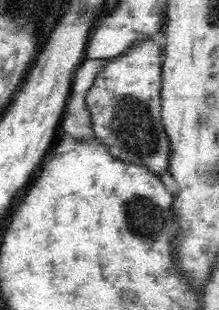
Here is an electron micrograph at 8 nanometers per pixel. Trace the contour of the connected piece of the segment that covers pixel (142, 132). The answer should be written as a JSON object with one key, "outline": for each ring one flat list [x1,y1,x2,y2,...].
{"outline":[[161,32,152,40,141,42,136,48,111,59,96,75,86,97,86,107,99,143,109,149,113,157,133,165,142,164,153,175,169,175,172,158,171,140,161,115,163,89,163,53,167,43]]}

